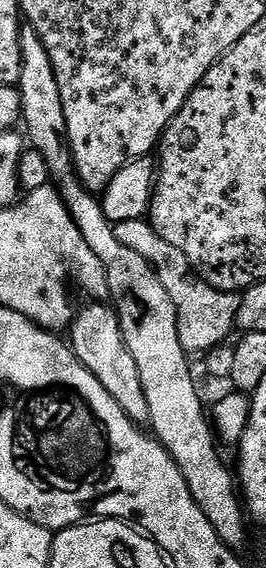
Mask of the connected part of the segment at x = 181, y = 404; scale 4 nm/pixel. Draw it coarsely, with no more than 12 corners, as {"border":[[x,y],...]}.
{"border":[[23,27],[21,123],[44,154],[148,397],[149,427],[229,548],[248,521],[172,298],[79,180],[52,58]]}

